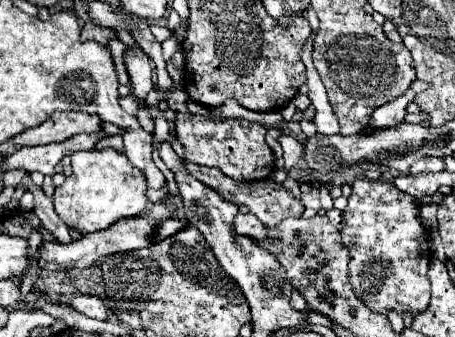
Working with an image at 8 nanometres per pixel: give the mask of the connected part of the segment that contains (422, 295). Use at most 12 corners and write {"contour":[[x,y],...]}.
{"contour":[[355,180],[341,242],[379,314],[423,312],[417,200]]}

